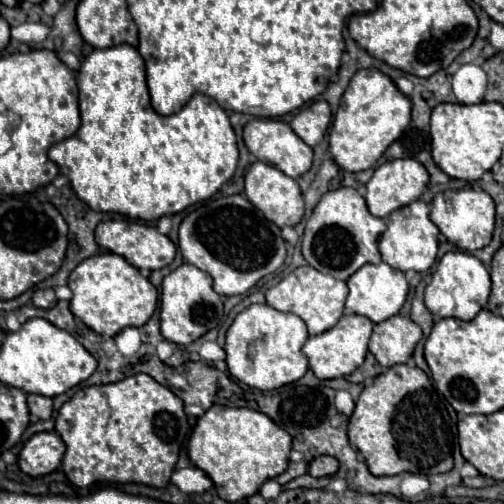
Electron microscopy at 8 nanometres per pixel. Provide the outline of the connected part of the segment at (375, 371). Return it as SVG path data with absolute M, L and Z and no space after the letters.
M368 354L366 360L364 360L364 364L362 364L360 368L356 368L356 370L348 376L348 380L362 384L362 382L370 382L370 380L376 378L380 372L382 372L382 366L376 362L376 358L374 358L372 354Z

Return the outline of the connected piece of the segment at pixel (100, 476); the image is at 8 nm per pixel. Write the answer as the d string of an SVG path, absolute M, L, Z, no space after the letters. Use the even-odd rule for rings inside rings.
M148 374L80 388L56 416L56 432L66 444L62 470L80 488L94 486L94 472L96 484L136 482L164 488L186 440L186 430L190 432L190 426L182 400Z

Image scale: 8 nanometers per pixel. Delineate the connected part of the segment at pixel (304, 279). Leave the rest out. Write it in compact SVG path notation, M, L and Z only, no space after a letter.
M300 266L266 292L266 304L278 312L292 312L300 316L308 326L308 334L314 336L330 330L340 320L346 296L348 296L346 282L336 280L330 274L322 274L312 266Z

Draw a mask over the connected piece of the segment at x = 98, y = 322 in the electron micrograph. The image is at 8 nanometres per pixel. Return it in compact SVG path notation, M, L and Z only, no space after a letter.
M102 252L80 262L80 266L76 266L68 278L68 288L72 290L72 314L102 336L114 336L128 326L144 326L158 302L158 292L150 280L140 276L134 266L112 252Z

